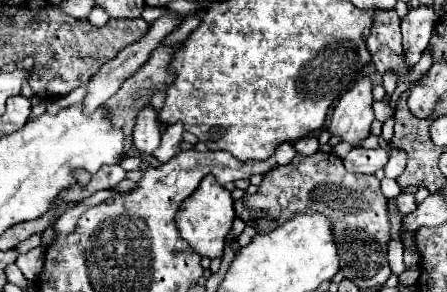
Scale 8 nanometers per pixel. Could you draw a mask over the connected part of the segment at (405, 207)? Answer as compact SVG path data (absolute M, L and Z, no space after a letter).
M402 193L396 197L396 203L398 210L403 216L406 216L417 208L417 202L415 195L410 195L410 193Z

